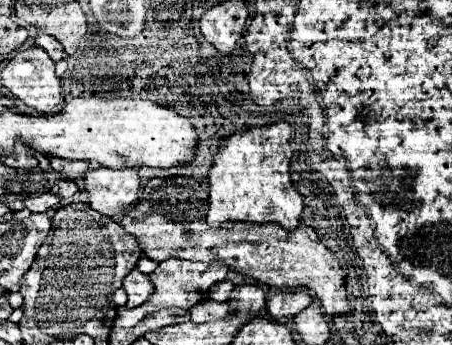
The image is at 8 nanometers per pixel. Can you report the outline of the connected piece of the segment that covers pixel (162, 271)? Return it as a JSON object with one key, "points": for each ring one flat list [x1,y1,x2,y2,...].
{"points":[[167,259,159,263,159,267,151,273,151,281,155,285,155,293,139,307,125,309,125,306,117,308,117,315,114,319,114,326,122,328,134,327,139,321,147,317,147,313,167,309,167,307,180,307,191,309,195,303,203,301,207,297,207,291,211,285,225,281,229,273,229,267,221,261,215,263,193,263,193,261,179,261,179,259]]}

